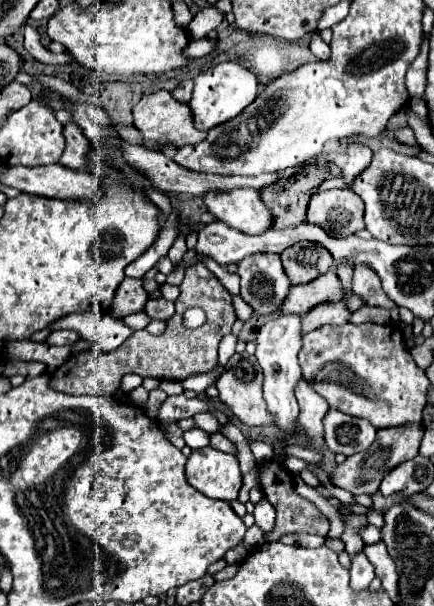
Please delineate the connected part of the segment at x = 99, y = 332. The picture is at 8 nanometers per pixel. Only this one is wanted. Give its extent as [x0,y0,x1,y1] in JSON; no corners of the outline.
[48,311,132,352]

